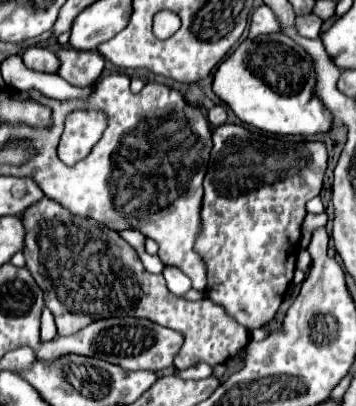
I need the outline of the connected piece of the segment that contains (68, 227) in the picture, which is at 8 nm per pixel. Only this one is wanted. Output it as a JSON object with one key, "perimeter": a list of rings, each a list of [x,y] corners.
{"perimeter":[[[49,198],[31,206],[29,212],[23,214],[23,222],[27,230],[23,250],[27,270],[45,292],[45,304],[55,316],[59,336],[71,336],[93,320],[111,316],[147,318],[185,336],[185,346],[173,364],[177,370],[199,362],[209,366],[223,364],[249,344],[249,330],[219,304],[209,298],[189,302],[173,296],[165,278],[147,272],[137,252],[119,236],[119,232],[97,224],[95,220],[73,216],[67,208]]]}

